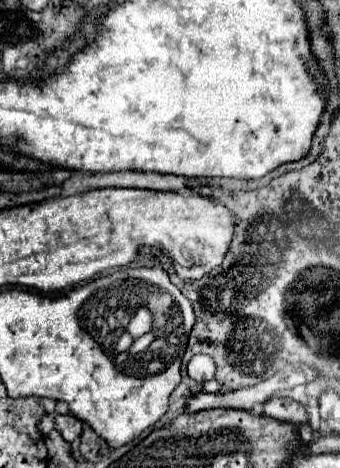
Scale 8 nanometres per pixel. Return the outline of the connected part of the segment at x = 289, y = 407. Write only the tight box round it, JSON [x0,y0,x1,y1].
[263,396,307,424]

